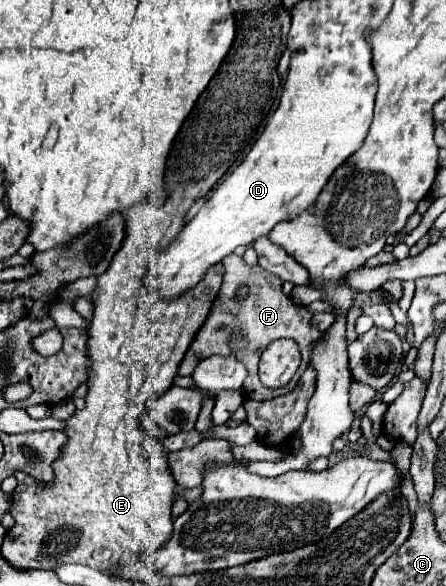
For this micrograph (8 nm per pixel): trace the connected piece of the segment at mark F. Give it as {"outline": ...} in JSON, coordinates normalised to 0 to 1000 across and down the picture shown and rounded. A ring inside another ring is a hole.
{"outline":[[[513,435],[504,439],[504,445],[496,445],[500,456],[504,456],[504,473],[500,473],[500,486],[496,486],[496,500],[482,507],[478,514],[478,527],[469,531],[469,541],[460,544],[460,551],[451,555],[437,582],[428,585],[415,613],[406,616],[401,623],[401,640],[428,640],[437,633],[437,623],[482,602],[491,606],[518,606],[518,596],[509,589],[509,565],[500,565],[504,558],[527,558],[536,565],[545,565],[554,575],[558,575],[558,596],[549,599],[536,599],[527,602],[527,609],[554,623],[558,630],[558,654],[549,657],[549,667],[554,667],[554,677],[558,681],[572,681],[572,684],[594,684],[594,681],[612,681],[621,674],[639,674],[643,667],[652,667],[666,650],[670,650],[670,640],[688,630],[688,616],[693,616],[693,592],[706,578],[715,578],[715,565],[697,561],[693,548],[697,548],[697,534],[688,534],[684,524],[666,524],[635,497],[630,497],[630,476],[617,473],[612,466],[585,459],[585,456],[558,456],[540,439],[531,435]],[[536,483],[558,483],[558,510],[549,510],[540,520],[527,520],[522,517],[522,503],[527,503],[527,493]],[[621,578],[657,578],[666,582],[670,589],[670,599],[675,599],[675,626],[666,633],[666,643],[652,647],[635,664],[599,664],[585,657],[581,650],[581,640],[576,640],[576,623],[581,623],[581,606],[585,599],[608,585],[608,582],[621,582]]]}

